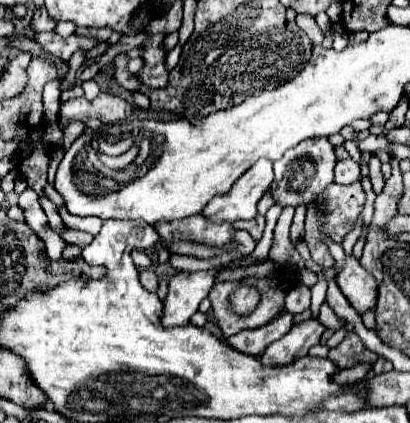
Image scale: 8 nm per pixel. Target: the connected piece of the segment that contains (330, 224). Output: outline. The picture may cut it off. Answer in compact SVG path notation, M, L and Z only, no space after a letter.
M358 181L358 183L352 183L352 185L330 185L330 189L326 189L326 195L322 199L324 199L324 203L320 205L320 209L322 209L324 217L322 217L322 213L318 213L318 205L316 207L308 207L308 211L306 211L304 241L306 241L306 245L308 245L310 253L312 253L312 259L326 269L326 267L332 267L334 261L332 261L328 249L324 245L320 245L320 235L326 233L334 241L342 241L342 237L354 227L358 215L362 213L366 195L364 195L364 189L362 189L362 185Z

